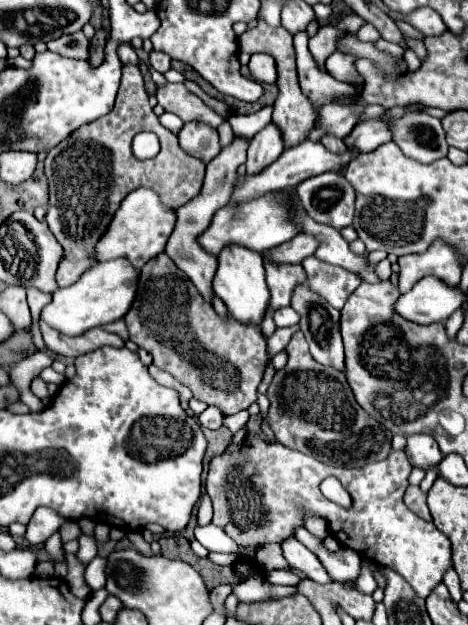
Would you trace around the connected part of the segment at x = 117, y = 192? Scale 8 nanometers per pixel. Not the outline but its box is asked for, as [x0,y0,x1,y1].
[44,65,206,287]

